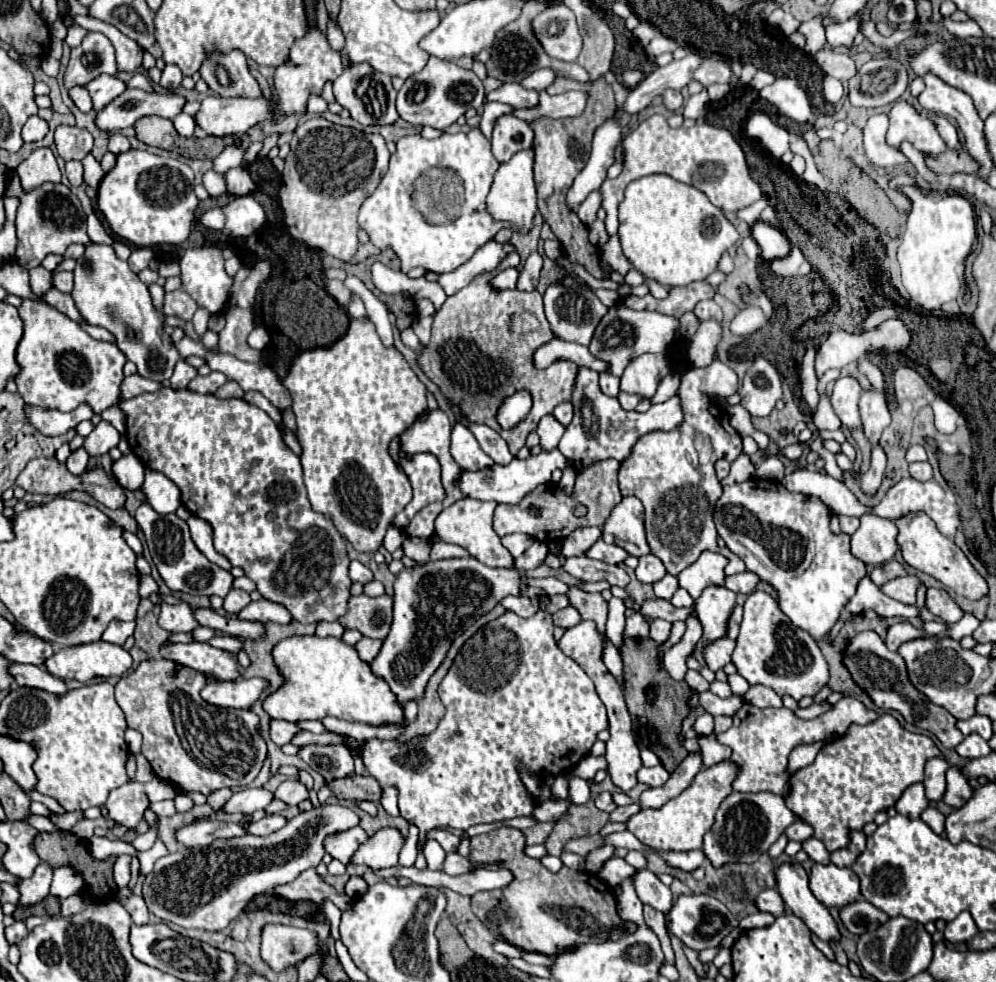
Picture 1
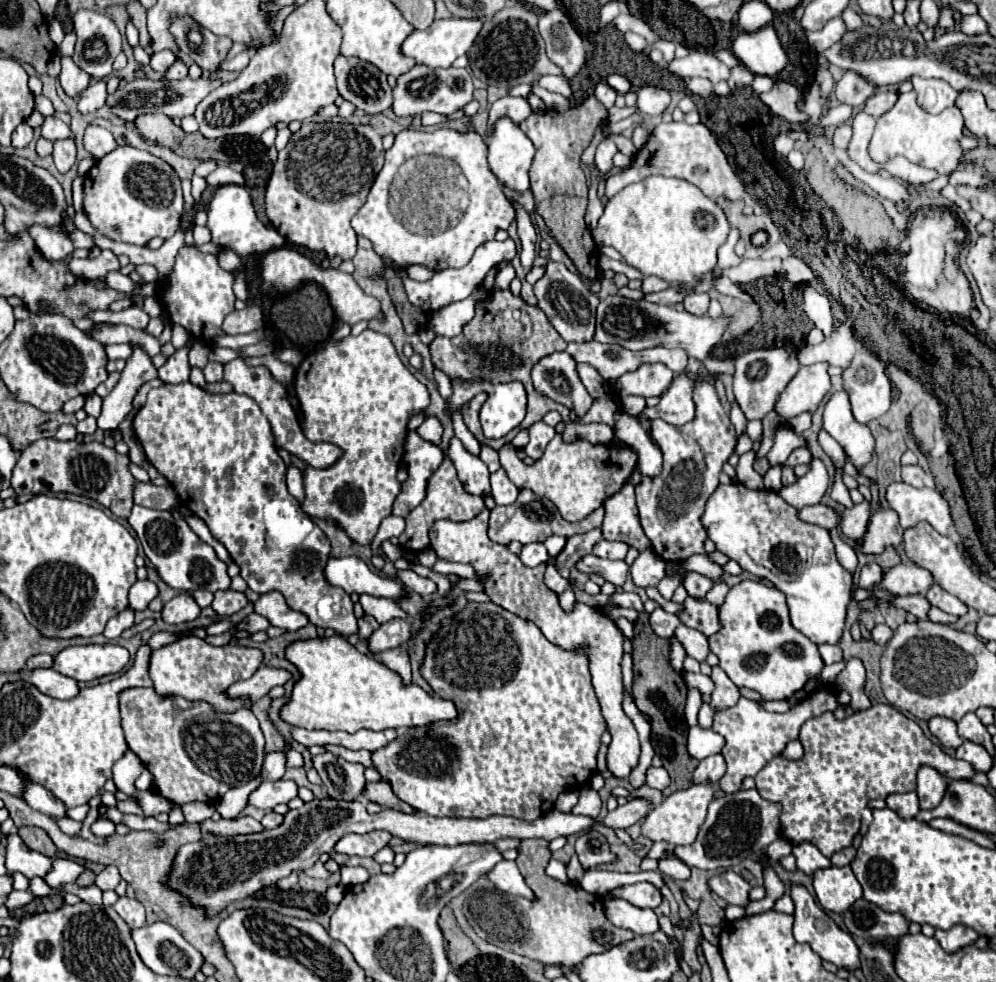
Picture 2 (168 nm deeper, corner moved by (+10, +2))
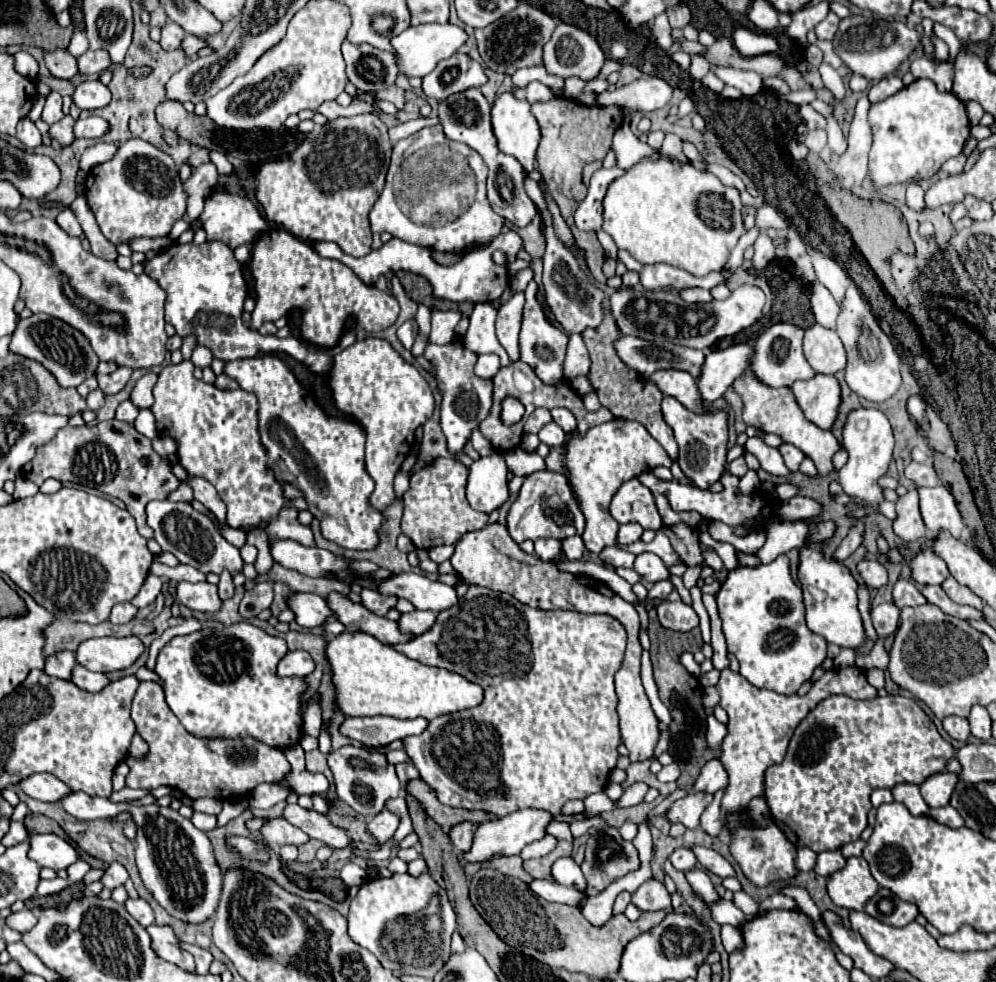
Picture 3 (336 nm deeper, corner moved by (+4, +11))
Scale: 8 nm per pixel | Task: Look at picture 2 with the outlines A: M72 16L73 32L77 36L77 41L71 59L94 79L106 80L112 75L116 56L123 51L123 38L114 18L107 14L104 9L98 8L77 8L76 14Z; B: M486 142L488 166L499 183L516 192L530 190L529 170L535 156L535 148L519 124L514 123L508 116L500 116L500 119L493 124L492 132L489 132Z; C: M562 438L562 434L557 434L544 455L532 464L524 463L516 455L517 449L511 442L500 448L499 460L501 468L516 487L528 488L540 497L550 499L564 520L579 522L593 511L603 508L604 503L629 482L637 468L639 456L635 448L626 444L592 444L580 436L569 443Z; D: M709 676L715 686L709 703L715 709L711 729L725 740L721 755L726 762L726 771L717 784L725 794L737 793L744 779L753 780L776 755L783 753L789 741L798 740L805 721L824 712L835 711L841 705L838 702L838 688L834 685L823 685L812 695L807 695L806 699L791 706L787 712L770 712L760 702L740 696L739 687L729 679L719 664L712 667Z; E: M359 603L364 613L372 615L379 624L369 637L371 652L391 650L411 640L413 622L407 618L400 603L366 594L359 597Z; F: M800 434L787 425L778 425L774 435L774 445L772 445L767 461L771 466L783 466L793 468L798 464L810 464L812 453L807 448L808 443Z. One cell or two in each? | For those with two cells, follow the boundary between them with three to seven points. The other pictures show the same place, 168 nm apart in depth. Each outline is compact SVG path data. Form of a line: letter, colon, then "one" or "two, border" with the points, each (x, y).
A: one
B: one
C: one
D: two, border (740, 696), (731, 706), (715, 710)
E: two, border (406, 618), (396, 617), (379, 624)
F: two, border (806, 448), (803, 446), (796, 448), (785, 459), (783, 465)

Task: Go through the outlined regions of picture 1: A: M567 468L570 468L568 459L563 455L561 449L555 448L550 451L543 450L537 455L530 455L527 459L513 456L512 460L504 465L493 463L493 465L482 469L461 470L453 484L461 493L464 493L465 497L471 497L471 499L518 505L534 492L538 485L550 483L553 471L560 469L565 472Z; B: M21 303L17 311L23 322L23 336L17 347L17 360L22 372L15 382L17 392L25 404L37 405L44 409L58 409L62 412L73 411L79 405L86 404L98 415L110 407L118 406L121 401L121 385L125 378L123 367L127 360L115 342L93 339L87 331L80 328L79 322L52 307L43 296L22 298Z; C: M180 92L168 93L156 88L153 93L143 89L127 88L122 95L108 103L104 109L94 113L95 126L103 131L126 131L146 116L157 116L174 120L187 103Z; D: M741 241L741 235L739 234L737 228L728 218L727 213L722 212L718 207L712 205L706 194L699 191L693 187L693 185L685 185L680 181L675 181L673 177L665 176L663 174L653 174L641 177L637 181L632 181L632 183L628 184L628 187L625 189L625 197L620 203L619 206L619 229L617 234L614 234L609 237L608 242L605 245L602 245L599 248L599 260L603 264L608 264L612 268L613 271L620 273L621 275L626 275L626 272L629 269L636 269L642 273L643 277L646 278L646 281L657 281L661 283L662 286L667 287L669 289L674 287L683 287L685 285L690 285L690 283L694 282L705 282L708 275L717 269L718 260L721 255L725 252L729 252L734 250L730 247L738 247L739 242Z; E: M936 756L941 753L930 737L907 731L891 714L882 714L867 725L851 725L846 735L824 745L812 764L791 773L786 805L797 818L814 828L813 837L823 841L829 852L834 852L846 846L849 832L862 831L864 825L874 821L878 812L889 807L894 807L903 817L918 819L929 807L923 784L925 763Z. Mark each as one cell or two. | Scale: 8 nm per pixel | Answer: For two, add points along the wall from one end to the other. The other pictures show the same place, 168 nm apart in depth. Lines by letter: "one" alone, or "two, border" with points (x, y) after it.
A: one
B: one
C: one
D: two, border (617, 233), (622, 253), (632, 268)
E: two, border (922, 782), (918, 781), (910, 784), (895, 800), (893, 806)

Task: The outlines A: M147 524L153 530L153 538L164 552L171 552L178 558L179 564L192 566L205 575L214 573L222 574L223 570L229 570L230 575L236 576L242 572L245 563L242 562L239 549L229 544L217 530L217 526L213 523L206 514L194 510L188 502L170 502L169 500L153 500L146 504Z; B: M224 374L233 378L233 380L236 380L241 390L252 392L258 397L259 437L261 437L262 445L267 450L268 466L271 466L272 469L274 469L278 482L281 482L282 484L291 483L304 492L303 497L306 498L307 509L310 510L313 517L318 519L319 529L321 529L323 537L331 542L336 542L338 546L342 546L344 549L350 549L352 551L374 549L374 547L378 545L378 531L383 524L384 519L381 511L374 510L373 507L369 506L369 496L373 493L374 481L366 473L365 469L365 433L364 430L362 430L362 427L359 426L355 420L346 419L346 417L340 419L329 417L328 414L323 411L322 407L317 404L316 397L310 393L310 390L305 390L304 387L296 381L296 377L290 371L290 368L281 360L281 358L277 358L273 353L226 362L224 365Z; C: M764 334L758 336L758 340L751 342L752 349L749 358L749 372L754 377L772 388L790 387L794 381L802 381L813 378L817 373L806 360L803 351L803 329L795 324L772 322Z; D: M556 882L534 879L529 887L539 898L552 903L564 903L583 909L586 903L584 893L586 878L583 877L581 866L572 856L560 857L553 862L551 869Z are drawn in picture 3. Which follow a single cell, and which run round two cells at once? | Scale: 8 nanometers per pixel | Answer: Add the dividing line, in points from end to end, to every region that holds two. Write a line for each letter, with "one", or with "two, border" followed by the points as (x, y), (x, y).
A: one
B: one
C: one
D: two, border (556, 882), (570, 887), (583, 892)

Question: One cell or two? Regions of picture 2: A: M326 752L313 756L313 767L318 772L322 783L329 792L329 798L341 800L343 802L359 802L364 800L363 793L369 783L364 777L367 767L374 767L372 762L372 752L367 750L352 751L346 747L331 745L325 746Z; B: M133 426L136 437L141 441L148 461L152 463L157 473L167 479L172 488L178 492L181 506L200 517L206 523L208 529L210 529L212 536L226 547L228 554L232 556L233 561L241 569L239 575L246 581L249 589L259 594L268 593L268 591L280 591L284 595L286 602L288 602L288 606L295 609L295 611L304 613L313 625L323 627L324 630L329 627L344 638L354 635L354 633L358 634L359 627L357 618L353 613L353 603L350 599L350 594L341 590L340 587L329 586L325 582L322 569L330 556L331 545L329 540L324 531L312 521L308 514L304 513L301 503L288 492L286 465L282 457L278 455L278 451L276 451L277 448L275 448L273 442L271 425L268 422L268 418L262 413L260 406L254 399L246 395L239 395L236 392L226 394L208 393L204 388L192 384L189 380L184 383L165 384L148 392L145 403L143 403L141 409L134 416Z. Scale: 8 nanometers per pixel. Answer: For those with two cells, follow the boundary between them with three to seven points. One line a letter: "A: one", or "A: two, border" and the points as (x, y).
A: two, border (326, 750), (342, 756), (349, 762), (361, 763), (365, 767)
B: one

